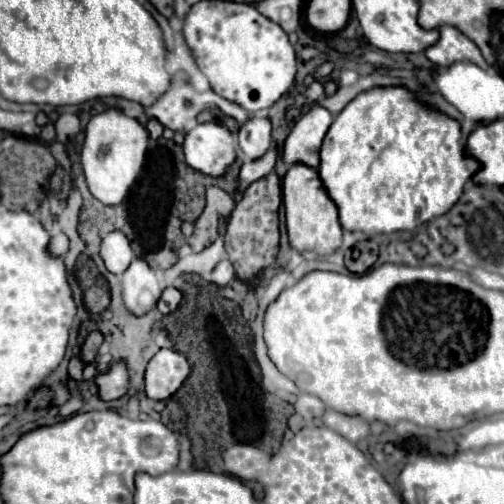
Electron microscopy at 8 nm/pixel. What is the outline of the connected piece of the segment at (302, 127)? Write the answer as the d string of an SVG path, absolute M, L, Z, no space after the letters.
M319 103L311 105L295 123L291 135L283 143L283 161L287 165L305 163L313 169L319 167L319 149L325 133L333 123L333 113Z

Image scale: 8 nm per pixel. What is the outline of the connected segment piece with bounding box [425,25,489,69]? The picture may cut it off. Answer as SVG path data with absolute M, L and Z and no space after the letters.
M443 25L439 27L439 31L441 31L439 41L425 49L425 55L429 61L433 61L439 67L449 67L459 61L469 61L479 65L481 69L489 69L477 45L469 37L465 37L457 27Z

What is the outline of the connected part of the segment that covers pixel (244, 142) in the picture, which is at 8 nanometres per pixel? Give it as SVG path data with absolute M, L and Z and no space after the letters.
M249 117L245 123L241 123L237 137L239 137L239 149L247 157L257 159L265 155L265 151L271 147L271 119Z

